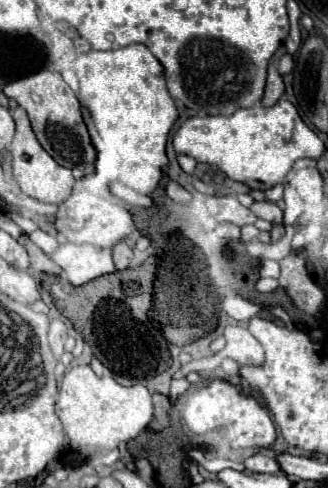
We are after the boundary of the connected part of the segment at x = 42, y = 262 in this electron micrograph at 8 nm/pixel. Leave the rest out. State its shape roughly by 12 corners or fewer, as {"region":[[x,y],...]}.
{"region":[[27,233],[19,243],[29,251],[33,269],[59,275],[59,267],[37,245]]}

